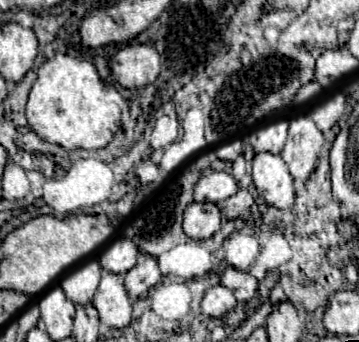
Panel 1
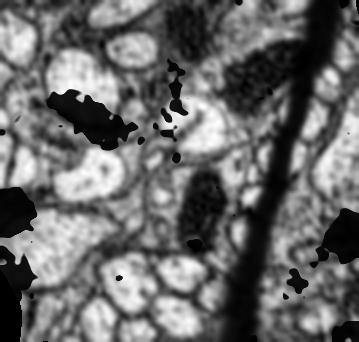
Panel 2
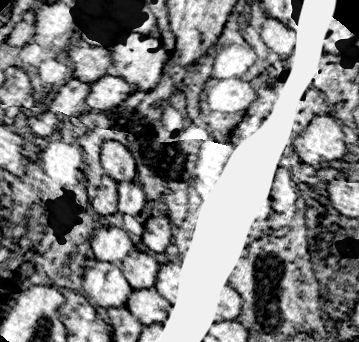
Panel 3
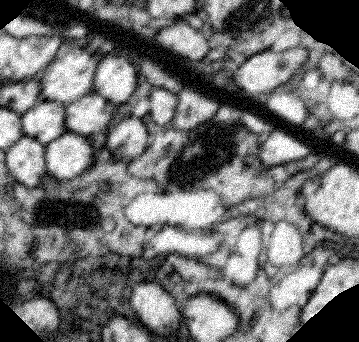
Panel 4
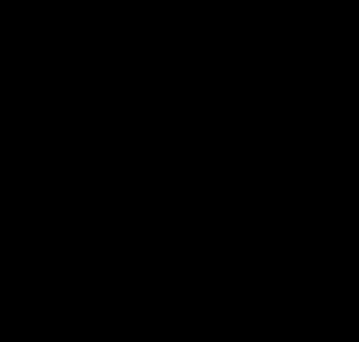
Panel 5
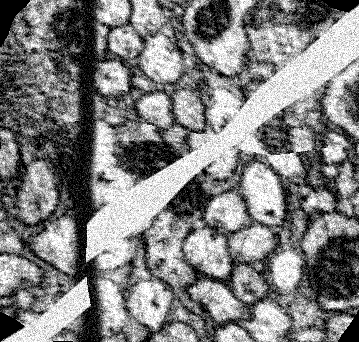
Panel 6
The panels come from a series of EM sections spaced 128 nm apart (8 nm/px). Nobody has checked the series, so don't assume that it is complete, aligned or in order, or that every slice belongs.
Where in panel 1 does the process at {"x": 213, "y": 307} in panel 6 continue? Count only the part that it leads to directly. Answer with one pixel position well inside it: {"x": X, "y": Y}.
{"x": 59, "y": 312}

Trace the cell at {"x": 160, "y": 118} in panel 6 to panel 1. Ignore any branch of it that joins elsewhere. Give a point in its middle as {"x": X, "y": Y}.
{"x": 216, "y": 187}

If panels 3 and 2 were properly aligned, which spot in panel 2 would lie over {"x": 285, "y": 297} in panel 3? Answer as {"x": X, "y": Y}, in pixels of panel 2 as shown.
{"x": 250, "y": 46}

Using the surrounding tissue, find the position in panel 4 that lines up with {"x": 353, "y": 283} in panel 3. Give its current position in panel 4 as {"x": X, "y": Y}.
{"x": 68, "y": 293}

